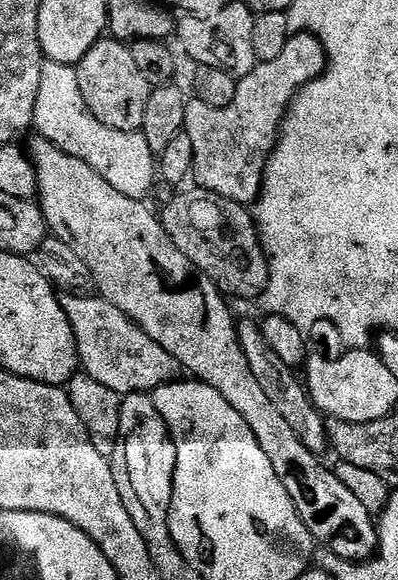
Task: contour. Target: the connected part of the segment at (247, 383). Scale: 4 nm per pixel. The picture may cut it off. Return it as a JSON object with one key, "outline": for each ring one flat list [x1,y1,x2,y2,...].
{"outline":[[35,137,29,146,29,154,35,170,38,173,39,194,37,202,43,211,43,216,47,222,50,234,54,238,65,241,69,249,76,251,81,261,89,265,89,273,93,273,95,291,102,298,109,300,121,313,125,313,136,325,153,341,157,341,174,357,176,364,183,367,188,376,194,377,199,382,217,389,237,413,253,429,253,437,265,449,265,457,269,457,269,462,281,477,281,485,285,485,285,493,293,497,293,505,305,521,305,529,315,538,326,550,337,553,337,557,347,559,351,563,366,561,378,552,379,549,379,528,373,518,373,512,365,509,361,505,350,489,349,485,344,485,341,477,335,475,334,470,323,464,324,460,320,456,313,454,309,449,305,449,303,439,293,433,293,428,285,422,285,417,269,401,269,397,261,389,260,382,249,367,249,361,245,359,245,353,239,344,239,328,237,319,231,316,231,307,219,287,208,275,201,273,177,245,165,233,163,220,158,214,155,215,146,206,146,202,125,197,125,193,117,193,97,169,93,169,77,157,62,151,42,137]]}

